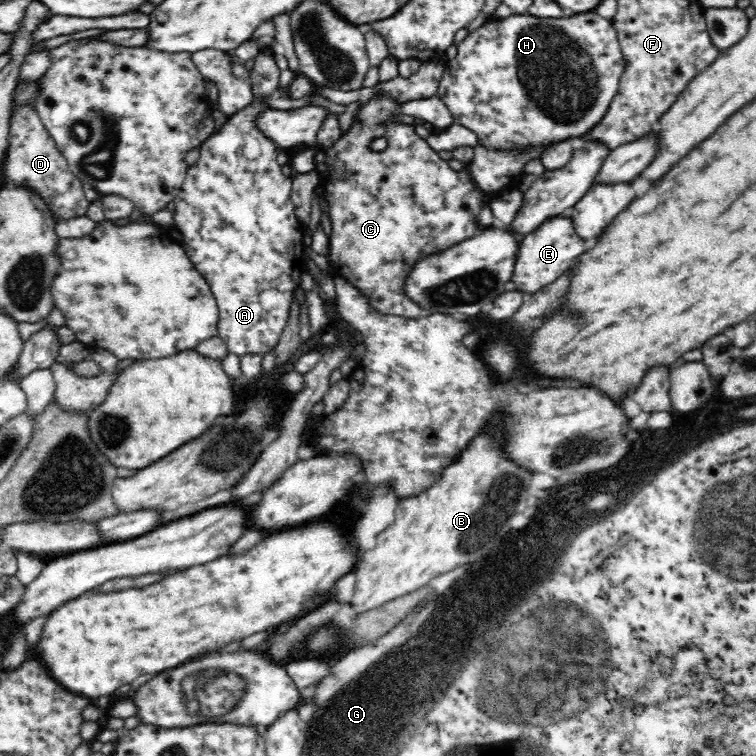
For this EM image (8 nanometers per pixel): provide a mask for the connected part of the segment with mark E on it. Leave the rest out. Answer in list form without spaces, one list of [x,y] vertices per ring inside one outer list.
[[[558,215],[546,219],[540,226],[519,239],[512,281],[514,281],[516,289],[522,291],[522,294],[532,294],[536,290],[544,288],[544,285],[552,284],[558,276],[562,276],[566,270],[572,268],[572,264],[576,262],[576,258],[580,254],[586,252],[584,240],[580,240],[572,219],[566,216]]]

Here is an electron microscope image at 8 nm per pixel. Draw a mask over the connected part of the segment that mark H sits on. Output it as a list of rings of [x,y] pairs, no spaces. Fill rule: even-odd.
[[[595,11],[575,13],[567,18],[538,18],[530,14],[512,14],[503,19],[491,19],[480,28],[470,31],[468,36],[457,44],[458,54],[454,60],[450,60],[445,66],[444,75],[436,96],[448,107],[454,118],[454,123],[472,130],[478,135],[479,144],[488,148],[502,148],[503,150],[514,150],[514,148],[532,148],[532,146],[547,146],[550,144],[568,141],[569,138],[583,138],[594,128],[598,122],[604,119],[610,102],[618,92],[620,76],[624,72],[625,59],[620,50],[620,43],[616,29],[611,20],[600,16]]]

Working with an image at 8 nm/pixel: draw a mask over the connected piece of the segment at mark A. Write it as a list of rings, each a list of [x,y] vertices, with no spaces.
[[[260,48],[259,54],[254,58],[254,68],[251,70],[251,79],[248,82],[251,84],[251,90],[254,94],[254,101],[252,101],[246,108],[232,113],[228,116],[227,122],[210,135],[200,146],[200,157],[197,163],[188,167],[184,182],[181,184],[181,190],[176,194],[174,202],[175,209],[173,211],[174,228],[181,233],[181,242],[184,250],[187,252],[188,258],[192,264],[196,266],[196,270],[202,274],[204,280],[210,285],[211,291],[215,296],[219,308],[219,321],[217,324],[218,335],[223,339],[227,345],[228,352],[236,356],[244,356],[246,354],[261,354],[265,357],[274,346],[278,344],[288,318],[290,318],[290,306],[292,306],[292,296],[298,288],[300,282],[300,274],[307,272],[307,260],[304,253],[305,245],[308,241],[306,235],[306,228],[300,224],[298,217],[294,215],[294,206],[291,204],[292,193],[292,179],[291,176],[287,177],[282,173],[281,165],[276,161],[276,155],[280,148],[264,135],[257,128],[257,117],[261,114],[262,110],[271,108],[268,103],[263,99],[273,96],[279,92],[279,76],[281,74],[276,61],[274,61],[272,50],[262,50]]]

